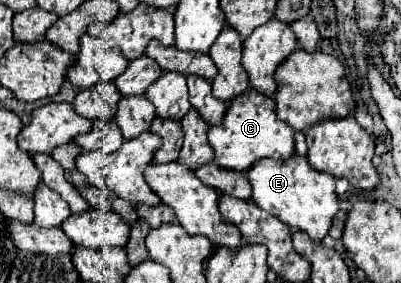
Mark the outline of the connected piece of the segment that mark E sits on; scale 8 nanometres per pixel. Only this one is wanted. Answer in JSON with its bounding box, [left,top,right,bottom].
[247,155,339,243]

